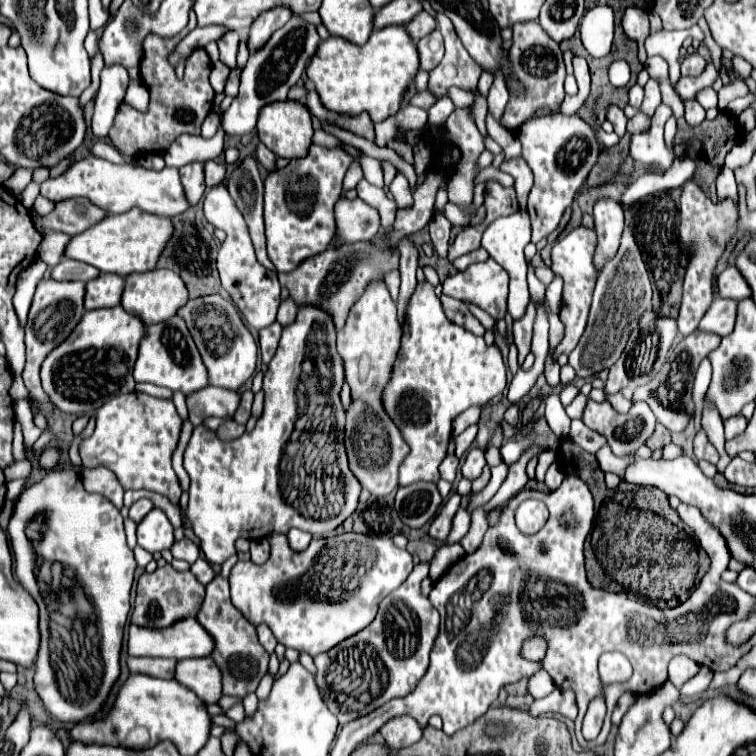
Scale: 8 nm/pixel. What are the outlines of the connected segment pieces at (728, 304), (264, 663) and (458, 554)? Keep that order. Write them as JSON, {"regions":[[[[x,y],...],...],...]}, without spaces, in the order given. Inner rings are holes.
{"regions":[[[[714,298],[712,306],[708,308],[708,312],[704,314],[704,318],[700,322],[700,330],[714,332],[718,336],[728,336],[734,328],[736,312],[738,312],[738,302],[736,300]]],[[[216,576],[206,586],[206,598],[196,618],[216,640],[216,652],[212,654],[212,658],[216,660],[216,664],[220,664],[220,670],[224,672],[224,694],[244,698],[246,694],[254,692],[260,680],[268,674],[270,654],[258,642],[256,628],[248,624],[248,620],[244,620],[244,616],[232,606],[228,580],[224,580],[222,576]]],[[[460,543],[443,544],[435,552],[430,561],[429,577],[435,582],[442,577],[448,567],[465,555]]]]}

